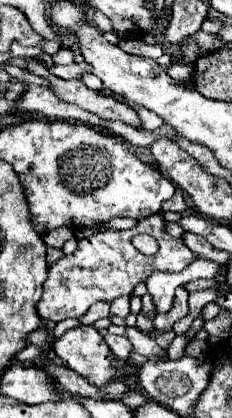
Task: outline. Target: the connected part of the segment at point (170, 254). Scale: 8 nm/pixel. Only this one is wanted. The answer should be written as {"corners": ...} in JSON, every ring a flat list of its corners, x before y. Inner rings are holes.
{"corners":[[163,215,145,217,139,221,135,229,127,231,103,231,89,239,81,239,77,251,71,255,63,255,59,261,49,265,49,277,43,283,43,295,37,303,37,313,41,319,51,319,55,323,67,317,83,317,87,309,97,301,113,301,121,295,131,295,133,287,141,283,149,275,149,271,169,271,177,273,185,269,195,255,181,243,181,239,173,239,163,231,165,219],[139,233,149,233,157,239,159,251,155,255,143,255,131,245,131,237]]}

